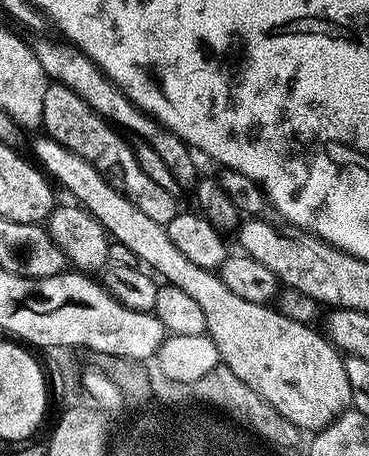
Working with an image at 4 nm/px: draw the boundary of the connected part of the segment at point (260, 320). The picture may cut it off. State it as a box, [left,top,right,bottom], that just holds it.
[36,141,352,432]

